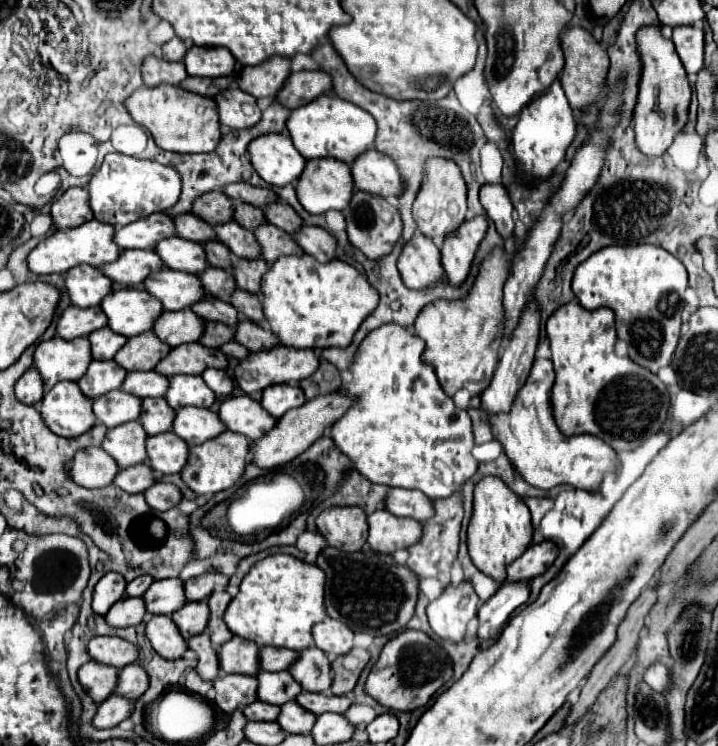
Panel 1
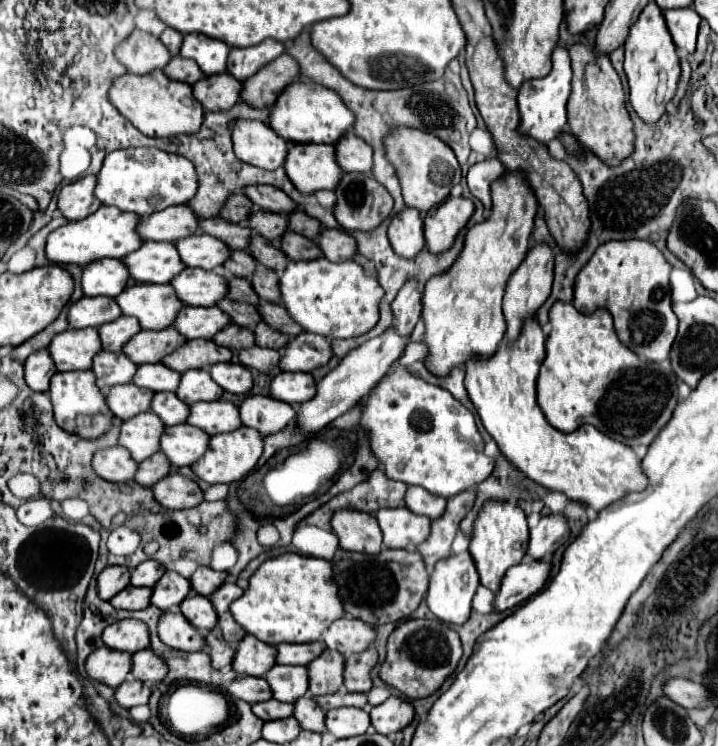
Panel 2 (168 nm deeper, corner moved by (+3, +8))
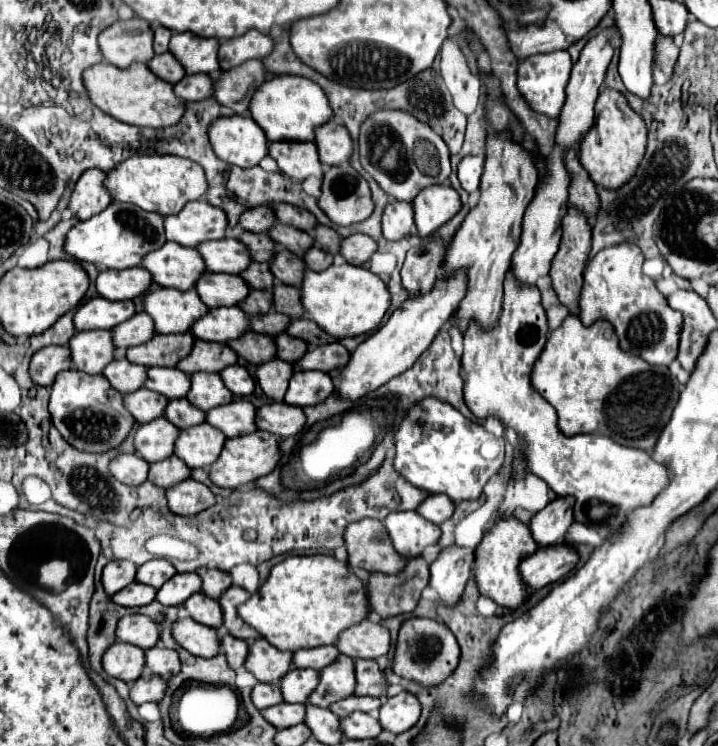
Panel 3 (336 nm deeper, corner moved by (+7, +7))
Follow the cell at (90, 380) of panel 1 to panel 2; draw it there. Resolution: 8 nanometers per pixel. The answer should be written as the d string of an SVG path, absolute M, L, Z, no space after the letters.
M102 350L94 358L92 366L96 374L96 384L102 392L106 392L110 386L132 382L136 368L138 366L124 352L106 352L106 350Z

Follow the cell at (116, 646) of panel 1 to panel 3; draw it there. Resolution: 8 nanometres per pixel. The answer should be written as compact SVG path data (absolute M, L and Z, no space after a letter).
M126 615L118 621L116 639L140 649L150 649L158 641L158 627L146 615Z

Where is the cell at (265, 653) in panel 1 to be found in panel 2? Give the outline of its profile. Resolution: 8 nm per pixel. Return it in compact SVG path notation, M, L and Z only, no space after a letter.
M310 642L310 644L280 644L276 660L280 664L290 664L290 666L308 666L318 654L322 654L324 644L320 642Z

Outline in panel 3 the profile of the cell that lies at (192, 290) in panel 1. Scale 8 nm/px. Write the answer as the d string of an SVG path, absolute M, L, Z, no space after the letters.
M202 273L202 277L196 281L194 289L198 291L198 297L206 307L224 307L224 305L234 305L250 287L242 283L238 275L230 273Z

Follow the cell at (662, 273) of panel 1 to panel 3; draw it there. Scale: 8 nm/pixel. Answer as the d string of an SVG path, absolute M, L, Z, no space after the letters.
M620 243L604 247L590 259L584 271L584 285L578 297L578 317L584 325L596 319L606 319L614 325L620 347L642 357L652 365L670 365L678 353L678 335L682 315L670 309L666 297L656 289L656 283L642 273L644 255L636 243Z

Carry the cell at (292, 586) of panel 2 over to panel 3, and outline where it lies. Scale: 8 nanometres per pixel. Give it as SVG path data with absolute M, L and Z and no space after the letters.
M296 555L286 557L278 565L270 569L268 579L258 587L252 597L238 607L238 615L260 633L270 645L278 647L280 651L298 651L310 649L320 645L336 643L336 637L346 627L360 623L368 617L366 611L366 591L362 591L362 581L348 571L344 561L336 561L332 555Z

